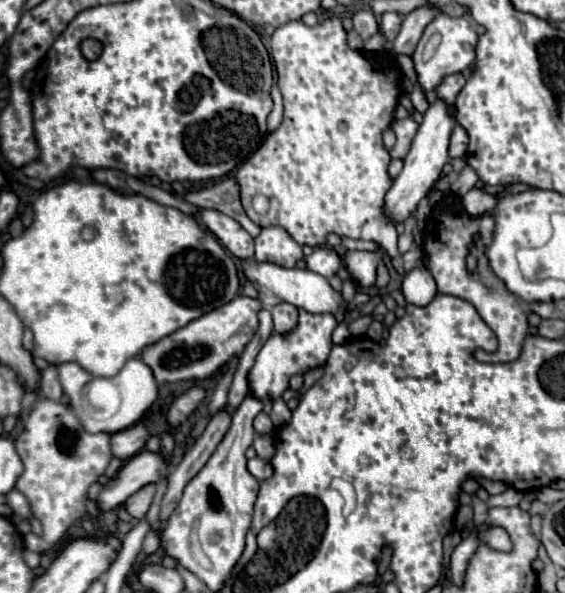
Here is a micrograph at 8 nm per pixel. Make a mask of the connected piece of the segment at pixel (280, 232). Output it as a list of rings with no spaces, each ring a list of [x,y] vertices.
[[[263,227],[255,239],[255,261],[275,263],[281,267],[295,267],[303,259],[301,247],[289,237],[283,227]]]

